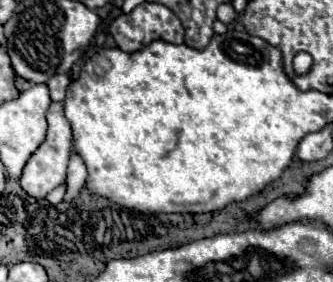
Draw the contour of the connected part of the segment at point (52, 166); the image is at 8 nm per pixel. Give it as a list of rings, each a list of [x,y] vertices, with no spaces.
[[[52,103],[46,113],[46,119],[48,119],[46,139],[36,149],[32,159],[26,163],[22,177],[20,177],[22,189],[34,199],[44,199],[44,195],[48,191],[52,191],[54,187],[58,187],[66,181],[66,165],[69,162],[70,149],[72,149],[72,127],[64,115],[64,103]]]

